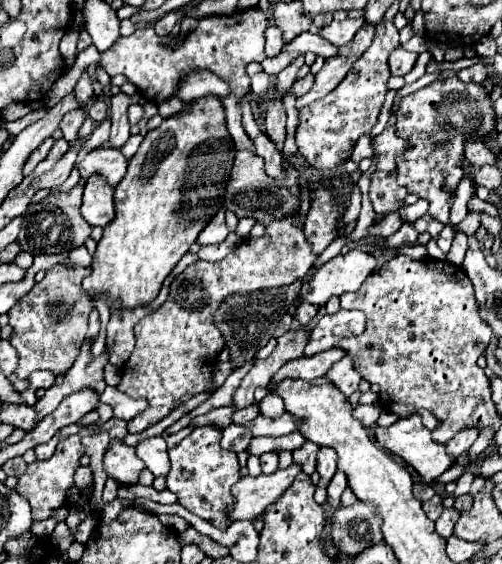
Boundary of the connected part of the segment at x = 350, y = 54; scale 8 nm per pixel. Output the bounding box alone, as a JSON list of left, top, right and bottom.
[297,25,375,109]

